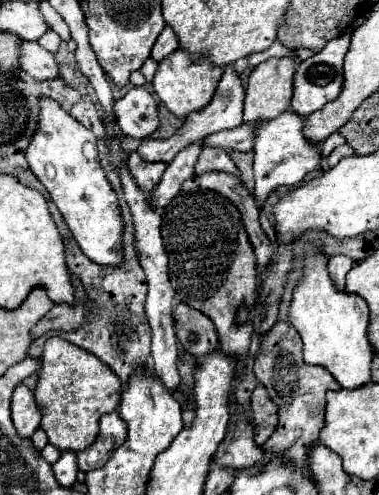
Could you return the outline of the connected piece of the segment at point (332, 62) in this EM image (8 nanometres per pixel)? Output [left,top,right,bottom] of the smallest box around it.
[292,33,350,117]

